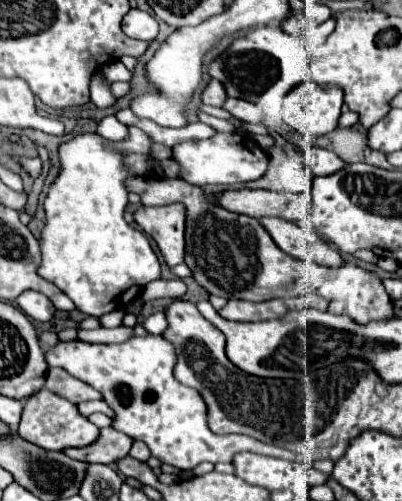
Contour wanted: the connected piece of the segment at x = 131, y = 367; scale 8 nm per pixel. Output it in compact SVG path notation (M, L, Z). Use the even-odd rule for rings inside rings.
M132 336L122 344L86 344L80 340L60 342L46 354L48 366L64 368L74 378L102 392L108 406L116 412L114 428L134 440L148 444L152 456L178 470L192 470L200 462L232 462L240 452L256 452L306 464L306 460L286 448L262 444L242 434L210 434L206 426L206 404L198 390L174 378L174 346L162 336Z

